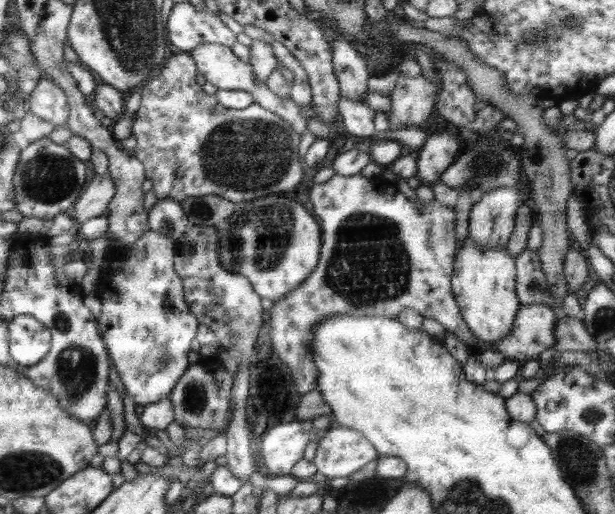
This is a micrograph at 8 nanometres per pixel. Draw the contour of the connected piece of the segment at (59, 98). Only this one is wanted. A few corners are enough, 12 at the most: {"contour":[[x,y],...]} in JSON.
{"contour":[[43,77],[27,110],[54,128],[67,123],[67,94]]}

